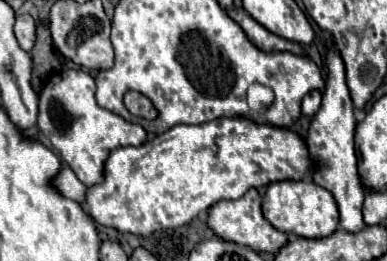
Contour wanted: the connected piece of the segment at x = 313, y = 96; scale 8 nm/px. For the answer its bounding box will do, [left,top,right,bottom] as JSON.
[302,91,322,117]

